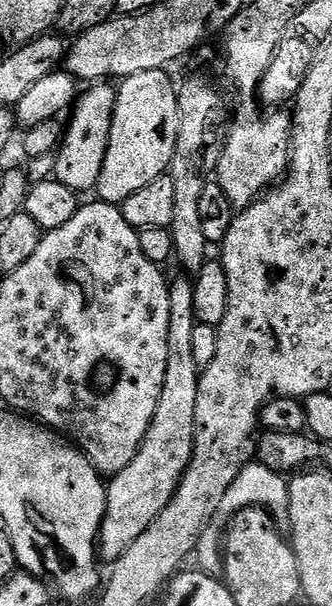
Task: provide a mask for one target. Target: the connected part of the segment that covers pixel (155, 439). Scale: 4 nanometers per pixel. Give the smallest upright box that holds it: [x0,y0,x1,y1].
[99,275,201,563]

